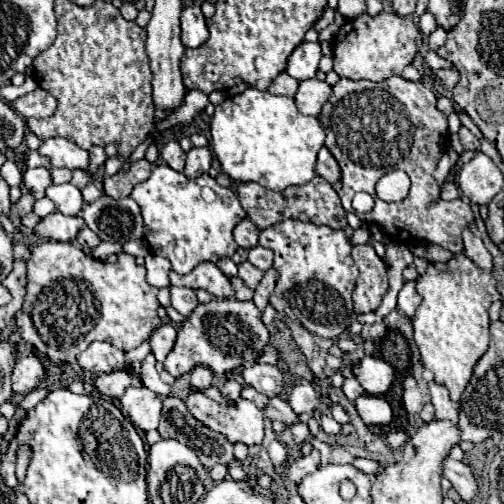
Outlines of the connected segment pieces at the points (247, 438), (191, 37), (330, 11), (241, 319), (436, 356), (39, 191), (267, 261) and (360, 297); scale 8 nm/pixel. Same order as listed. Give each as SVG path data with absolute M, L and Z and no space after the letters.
M194 390L188 394L188 398L184 400L190 414L204 426L208 426L210 430L216 430L218 434L224 434L224 438L228 438L228 442L236 444L236 442L242 442L246 446L252 446L252 444L262 444L262 438L264 438L264 416L262 416L262 410L256 408L254 402L248 402L244 398L238 398L232 406L230 404L220 404L212 398L208 398L204 392L200 390Z
M188 6L182 12L182 44L186 48L198 48L208 40L208 28L198 6Z
M328 6L328 8L324 10L324 14L322 14L322 16L316 20L314 30L316 30L316 32L320 32L320 30L324 30L328 24L332 24L332 22L334 22L334 14L336 14L336 10Z
M222 298L200 304L180 326L178 340L164 360L164 370L178 378L188 374L194 366L202 364L208 366L214 374L222 376L246 362L254 362L268 344L268 330L258 316L260 310L254 306L254 302L240 302L236 298Z
M454 254L448 262L430 262L426 272L416 278L416 292L422 296L422 304L416 308L412 324L414 324L414 340L422 354L422 364L424 368L430 368L434 372L434 380L438 384L444 384L450 390L452 402L458 402L464 388L470 382L474 364L488 350L490 340L488 308L493 301L501 300L502 296L492 276L486 274L482 268L478 268L466 254Z
M28 168L22 176L22 182L28 192L32 192L36 198L44 198L46 188L52 184L50 170L48 168Z
M256 246L256 248L250 248L250 250L248 250L248 262L254 264L256 268L260 268L260 270L272 268L272 258L274 258L274 254L272 254L272 250L268 250L268 248Z
M370 244L354 246L352 258L360 270L354 290L354 312L374 312L388 292L388 268Z

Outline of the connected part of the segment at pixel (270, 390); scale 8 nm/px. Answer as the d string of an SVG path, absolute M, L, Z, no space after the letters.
M252 364L242 370L244 382L268 398L280 396L284 392L284 376L278 366L272 364Z

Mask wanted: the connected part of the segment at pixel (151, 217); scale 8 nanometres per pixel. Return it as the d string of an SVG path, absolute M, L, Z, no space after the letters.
M156 164L150 178L138 182L130 196L140 206L144 238L152 246L150 250L168 258L174 272L188 274L200 262L218 262L220 258L230 258L238 250L232 230L246 212L240 206L238 196L230 188L222 188L210 174L190 180L168 164Z

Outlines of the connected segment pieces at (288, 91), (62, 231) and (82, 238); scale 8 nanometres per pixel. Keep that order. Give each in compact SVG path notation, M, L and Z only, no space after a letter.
M286 72L278 74L274 78L274 82L270 84L270 88L268 88L270 94L284 94L284 96L294 96L296 90L298 90L298 80L294 80L292 76L288 76Z
M60 212L50 214L48 218L40 220L40 224L34 228L34 234L42 238L52 238L60 242L72 242L76 234L86 226L86 222L80 216L64 216Z
M84 228L84 230L78 234L76 242L80 244L80 248L84 248L84 250L90 250L90 248L98 246L102 240L98 238L98 234L96 234L96 232L92 232L90 228Z

